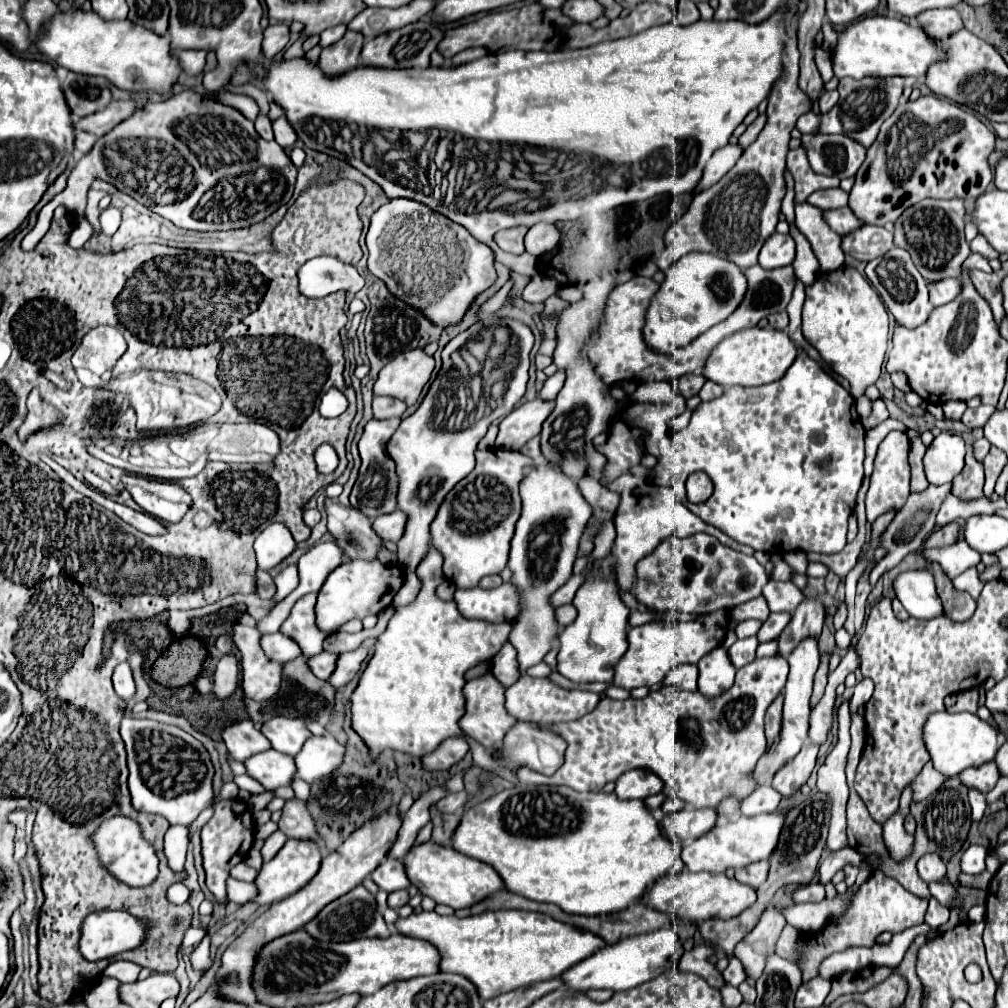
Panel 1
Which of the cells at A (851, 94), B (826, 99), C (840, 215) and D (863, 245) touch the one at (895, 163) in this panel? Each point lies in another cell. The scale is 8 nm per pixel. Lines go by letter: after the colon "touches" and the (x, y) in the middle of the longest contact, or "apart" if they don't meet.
A: touches (882, 123)
B: apart
C: touches (855, 214)
D: touches (874, 225)

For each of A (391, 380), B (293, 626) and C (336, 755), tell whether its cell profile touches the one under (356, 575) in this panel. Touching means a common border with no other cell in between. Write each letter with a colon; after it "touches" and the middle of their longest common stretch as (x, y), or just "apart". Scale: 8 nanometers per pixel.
A: apart
B: touches (315, 617)
C: apart

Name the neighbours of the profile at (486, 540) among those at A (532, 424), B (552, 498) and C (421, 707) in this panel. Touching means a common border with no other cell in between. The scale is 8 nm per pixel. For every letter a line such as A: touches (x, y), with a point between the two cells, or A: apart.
A: touches (507, 450)
B: touches (519, 514)
C: touches (442, 556)

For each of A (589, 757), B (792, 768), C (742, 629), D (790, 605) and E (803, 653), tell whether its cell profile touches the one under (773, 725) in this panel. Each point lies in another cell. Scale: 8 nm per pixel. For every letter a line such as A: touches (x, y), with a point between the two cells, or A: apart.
A: touches (764, 720)
B: apart
C: apart
D: apart
E: touches (781, 723)

